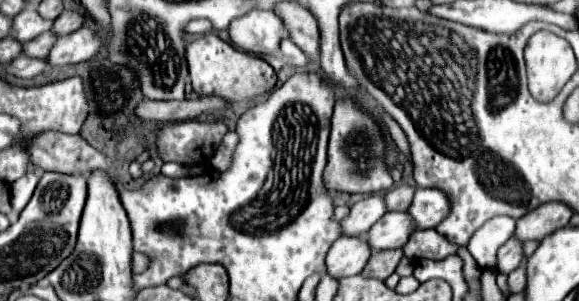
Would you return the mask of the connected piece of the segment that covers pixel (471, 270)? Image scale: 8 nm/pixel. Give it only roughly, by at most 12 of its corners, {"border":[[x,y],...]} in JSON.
{"border":[[466,247],[458,249],[464,259],[466,281],[480,277],[482,269],[476,267],[472,255]]}

